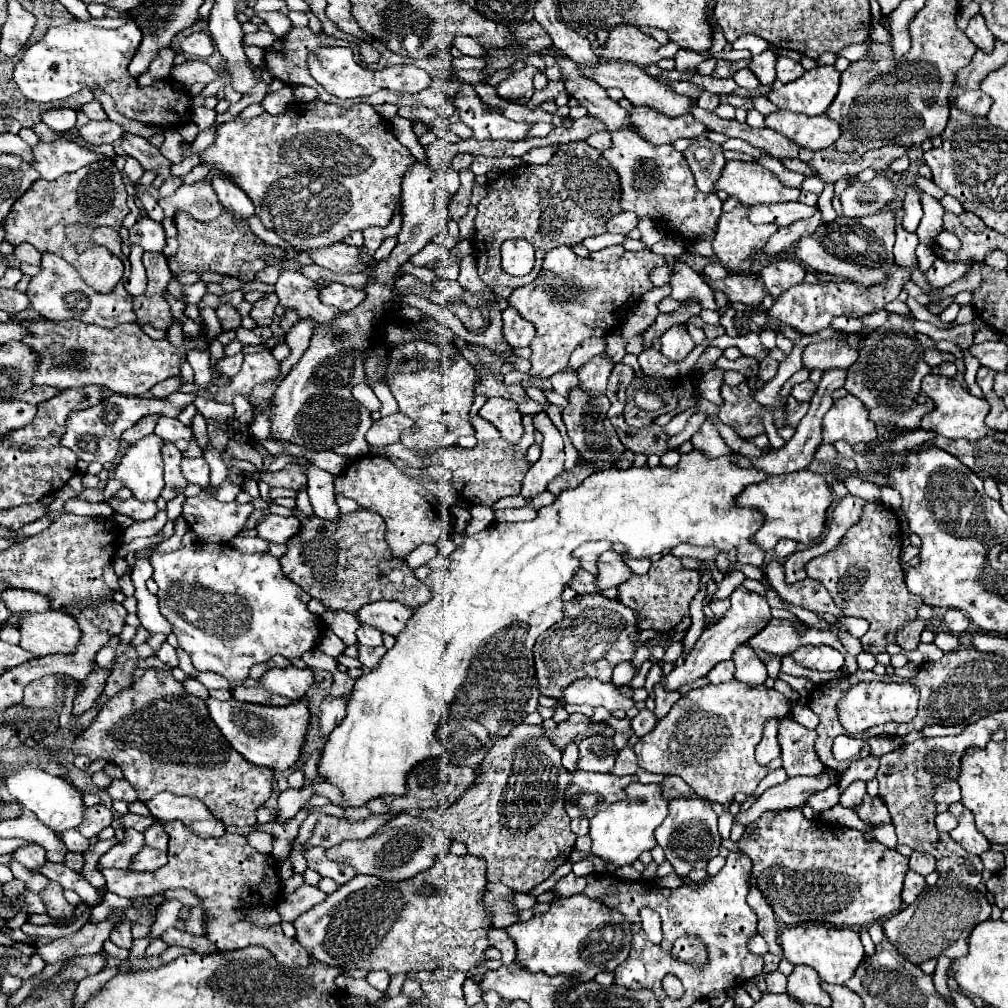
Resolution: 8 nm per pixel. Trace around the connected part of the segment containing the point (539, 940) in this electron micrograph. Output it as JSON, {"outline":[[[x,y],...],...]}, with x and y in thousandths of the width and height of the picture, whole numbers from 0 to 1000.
{"outline":[[[582,889],[549,893],[543,905],[531,907],[523,915],[507,917],[501,923],[513,938],[511,956],[544,968],[563,966],[564,976],[586,974],[598,962],[608,964],[624,948],[626,940],[626,921],[620,909]]]}

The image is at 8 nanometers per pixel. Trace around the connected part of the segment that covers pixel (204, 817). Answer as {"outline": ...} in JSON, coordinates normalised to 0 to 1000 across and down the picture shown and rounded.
{"outline":[[[158,786],[150,794],[146,794],[144,800],[160,815],[184,813],[184,817],[188,817],[188,821],[191,821],[195,829],[209,831],[223,827],[223,819],[219,817],[219,813],[203,804],[203,798],[199,794],[174,790],[170,786]]]}

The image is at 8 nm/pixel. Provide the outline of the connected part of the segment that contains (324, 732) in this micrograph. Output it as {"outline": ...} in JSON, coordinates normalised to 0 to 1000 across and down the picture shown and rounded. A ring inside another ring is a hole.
{"outline":[[[324,690],[318,696],[318,712],[316,712],[316,730],[324,732],[328,724],[342,712],[342,692]]]}

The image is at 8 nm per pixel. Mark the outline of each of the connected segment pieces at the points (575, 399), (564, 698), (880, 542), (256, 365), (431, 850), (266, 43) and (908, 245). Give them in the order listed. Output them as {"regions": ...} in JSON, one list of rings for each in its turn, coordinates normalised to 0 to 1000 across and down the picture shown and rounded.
{"regions":[[[[576,385],[566,387],[564,403],[559,407],[559,419],[563,425],[564,437],[568,438],[570,446],[574,448],[574,454],[580,460],[588,460],[590,468],[596,468],[600,464],[612,464],[610,458],[620,448],[620,442],[612,435],[612,429],[602,415],[602,407],[604,407],[602,393],[580,393],[580,389],[576,389]]],[[[588,673],[568,675],[559,683],[555,694],[561,698],[582,698],[588,702],[598,700],[602,704],[624,704],[628,700],[628,694],[616,690],[608,679],[600,679]]],[[[862,498],[856,504],[854,516],[842,524],[832,540],[799,562],[801,571],[813,575],[822,585],[830,603],[838,611],[852,611],[864,619],[854,633],[858,647],[878,647],[880,639],[888,635],[888,629],[898,617],[908,615],[910,603],[916,599],[916,595],[902,587],[898,579],[898,567],[892,560],[894,542],[896,528],[888,508],[876,498]]],[[[261,347],[255,351],[243,351],[243,359],[231,375],[223,383],[217,383],[213,397],[221,401],[229,401],[231,393],[239,391],[243,397],[249,399],[249,389],[255,381],[269,379],[277,373],[277,359],[269,351],[269,347]]],[[[396,808],[390,815],[378,819],[370,829],[362,833],[340,833],[338,837],[323,843],[324,851],[332,855],[342,855],[352,861],[352,865],[358,867],[370,867],[380,873],[402,873],[412,869],[414,865],[430,859],[430,855],[445,845],[447,833],[441,829],[441,825],[434,819],[430,819],[426,813],[412,810],[412,808]]],[[[255,32],[255,34],[247,34],[245,36],[245,46],[257,46],[257,48],[267,48],[275,38],[269,32]]],[[[893,205],[889,211],[889,239],[887,242],[886,253],[890,262],[904,268],[904,276],[918,288],[918,290],[928,290],[928,286],[922,286],[918,282],[918,276],[914,274],[911,267],[911,258],[908,248],[912,242],[909,231],[901,231],[895,224],[897,215],[896,206]]]]}

